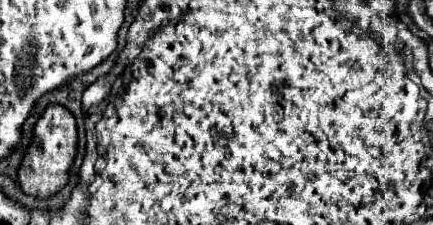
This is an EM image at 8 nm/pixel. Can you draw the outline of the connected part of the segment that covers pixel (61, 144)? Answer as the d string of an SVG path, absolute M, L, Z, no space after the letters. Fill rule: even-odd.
M50 106L34 126L34 140L28 148L24 164L18 170L18 184L24 194L34 198L56 196L70 178L70 168L78 154L78 130L74 116L62 106ZM40 134L40 138L38 138Z

